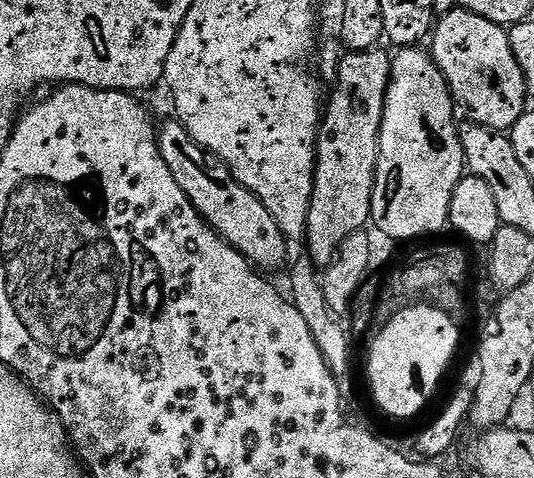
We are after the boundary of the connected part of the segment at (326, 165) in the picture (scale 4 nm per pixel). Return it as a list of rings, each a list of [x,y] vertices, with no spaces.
[[[377,46],[368,52],[348,52],[336,68],[336,89],[332,97],[327,97],[322,112],[320,131],[316,138],[316,167],[312,178],[312,201],[308,214],[307,259],[317,269],[327,269],[336,256],[340,243],[350,234],[361,231],[371,221],[371,198],[374,194],[375,170],[378,162],[379,132],[383,120],[383,107],[386,105],[388,82],[391,80],[391,55]]]

